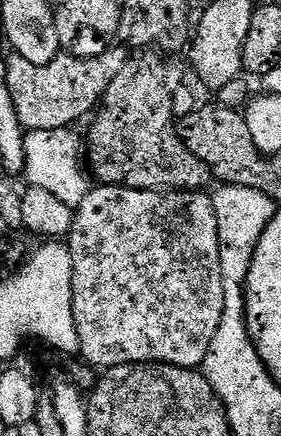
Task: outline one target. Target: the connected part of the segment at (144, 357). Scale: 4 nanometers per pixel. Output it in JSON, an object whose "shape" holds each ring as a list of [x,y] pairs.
{"shape":[[[95,185],[90,188],[79,207],[74,208],[75,220],[69,236],[69,246],[73,253],[73,307],[79,337],[78,354],[83,355],[85,362],[92,363],[93,366],[99,367],[98,369],[130,363],[168,363],[178,367],[202,368],[205,357],[209,353],[209,345],[213,345],[213,337],[217,337],[217,329],[221,329],[221,321],[225,313],[225,285],[221,281],[217,213],[213,209],[212,196],[207,194],[206,190],[139,191],[136,187]]]}

